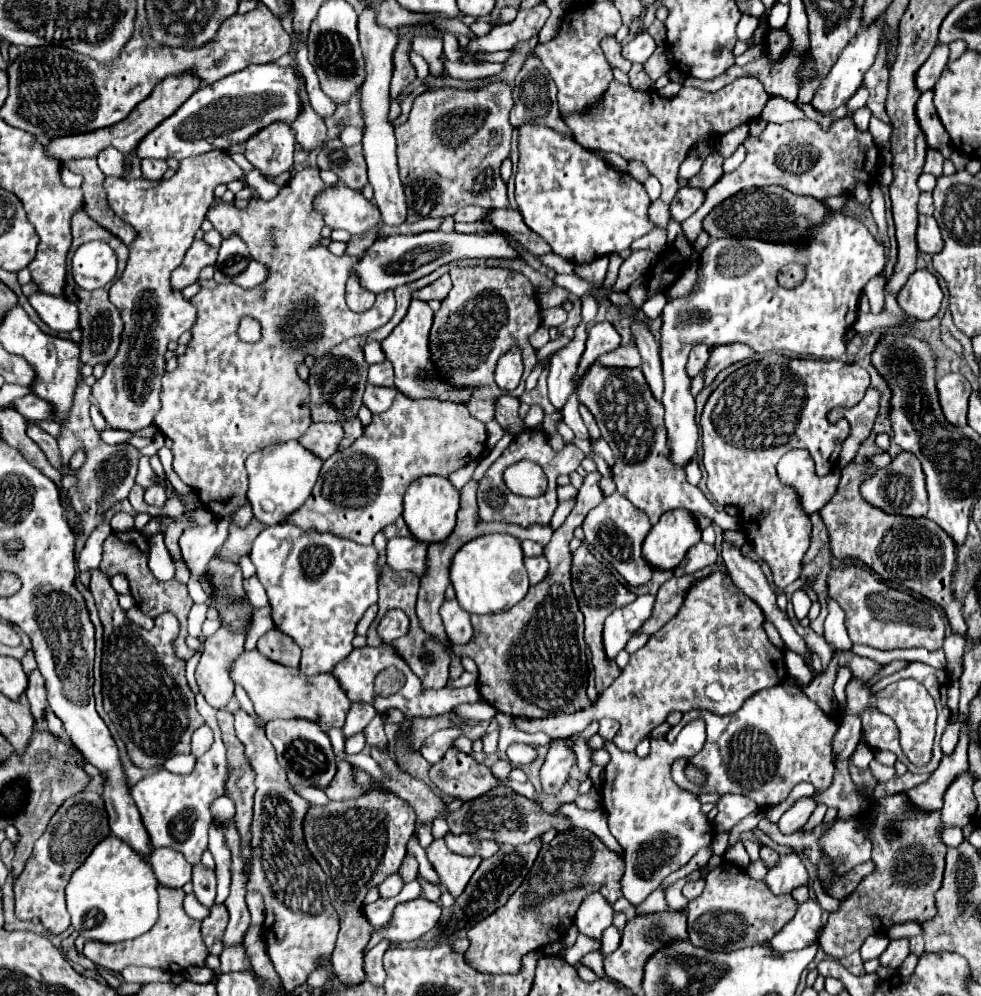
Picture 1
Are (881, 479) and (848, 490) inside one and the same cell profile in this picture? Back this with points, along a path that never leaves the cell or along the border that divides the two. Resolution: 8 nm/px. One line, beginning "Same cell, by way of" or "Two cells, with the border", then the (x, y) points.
Two cells, with the border (877, 468), (869, 478), (866, 478), (860, 484), (860, 494), (868, 504), (871, 504), (874, 508), (879, 508), (886, 514), (915, 519), (927, 517)

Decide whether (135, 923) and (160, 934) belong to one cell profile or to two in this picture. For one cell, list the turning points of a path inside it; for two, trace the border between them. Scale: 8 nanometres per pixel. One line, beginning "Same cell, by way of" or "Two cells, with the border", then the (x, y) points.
Two cells, with the border (87, 941), (95, 940), (118, 943), (137, 938), (151, 930), (159, 918), (159, 894), (157, 891), (159, 885)

